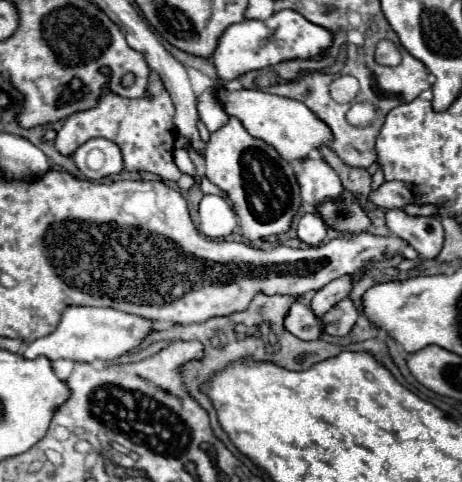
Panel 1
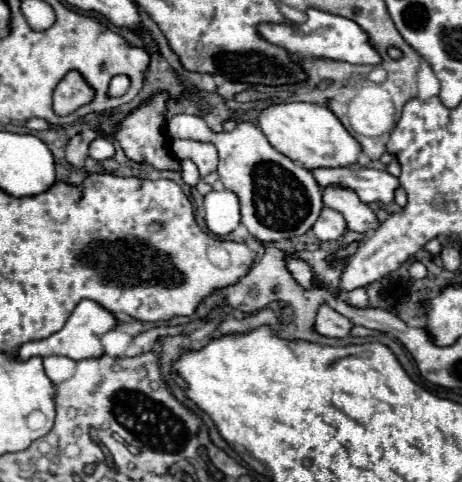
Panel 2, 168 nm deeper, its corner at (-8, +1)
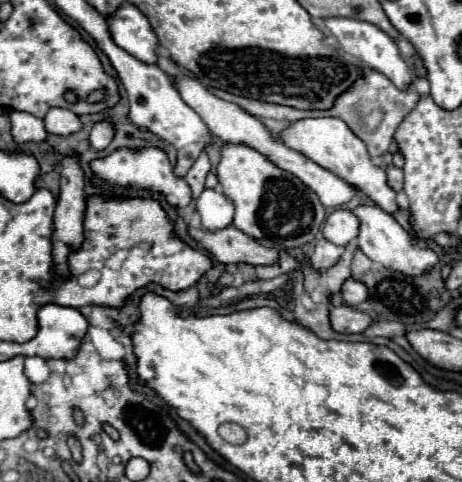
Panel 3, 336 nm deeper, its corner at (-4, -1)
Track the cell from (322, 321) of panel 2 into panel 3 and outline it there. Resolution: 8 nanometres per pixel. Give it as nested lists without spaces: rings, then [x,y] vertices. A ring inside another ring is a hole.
[[[332,306],[330,308],[330,322],[336,332],[342,334],[356,334],[364,332],[374,320],[370,314],[354,308],[354,306]]]

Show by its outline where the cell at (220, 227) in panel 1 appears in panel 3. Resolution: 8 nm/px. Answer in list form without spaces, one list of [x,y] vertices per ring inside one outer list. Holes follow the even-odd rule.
[[[204,190],[196,200],[196,210],[202,218],[202,226],[210,232],[222,230],[232,224],[234,216],[234,204],[220,194],[218,190]]]

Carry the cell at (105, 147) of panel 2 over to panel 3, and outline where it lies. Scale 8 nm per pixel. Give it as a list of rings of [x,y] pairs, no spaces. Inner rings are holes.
[[[102,120],[98,124],[94,124],[94,128],[90,130],[90,144],[96,148],[96,150],[106,150],[108,144],[112,142],[114,138],[114,128],[110,122]]]

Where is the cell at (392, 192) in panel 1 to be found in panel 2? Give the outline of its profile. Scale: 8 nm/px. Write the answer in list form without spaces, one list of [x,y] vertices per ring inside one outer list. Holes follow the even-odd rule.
[[[318,168],[312,170],[320,188],[328,184],[338,184],[344,188],[352,188],[364,204],[390,204],[394,202],[394,192],[400,186],[400,180],[386,170],[372,168]]]

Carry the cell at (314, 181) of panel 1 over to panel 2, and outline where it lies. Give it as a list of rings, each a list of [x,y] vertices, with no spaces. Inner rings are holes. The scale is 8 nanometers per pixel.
[[[330,184],[328,188],[322,190],[322,200],[328,208],[332,208],[344,216],[348,230],[366,234],[366,232],[378,228],[376,214],[372,212],[372,208],[368,204],[364,204],[356,196],[356,192],[352,192],[350,188],[340,188],[338,184]]]

